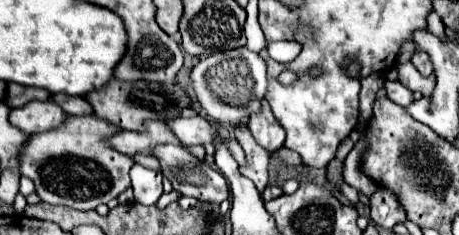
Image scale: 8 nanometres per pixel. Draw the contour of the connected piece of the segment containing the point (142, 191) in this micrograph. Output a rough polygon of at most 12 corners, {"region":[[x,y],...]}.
{"region":[[131,167],[135,201],[155,205],[163,195],[161,171]]}

